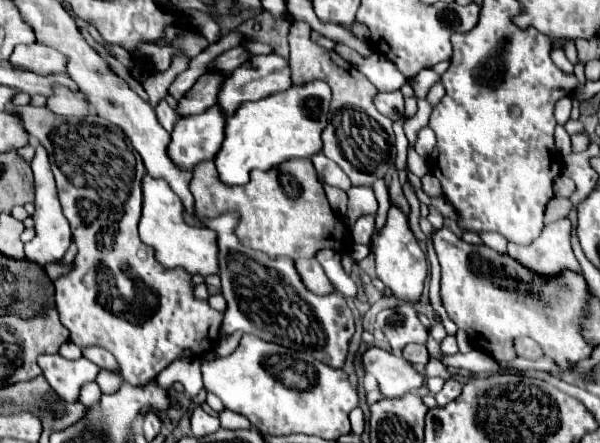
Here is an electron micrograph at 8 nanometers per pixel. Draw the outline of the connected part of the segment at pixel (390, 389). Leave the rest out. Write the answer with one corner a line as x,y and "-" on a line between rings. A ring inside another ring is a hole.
369,348
363,354
363,364
369,374
379,380
385,398
401,398
423,384
423,374
411,362
381,348

